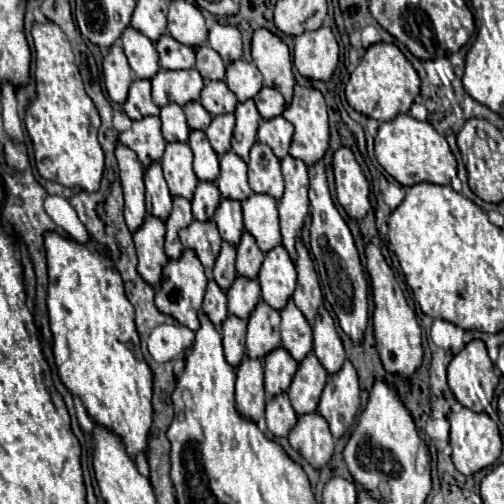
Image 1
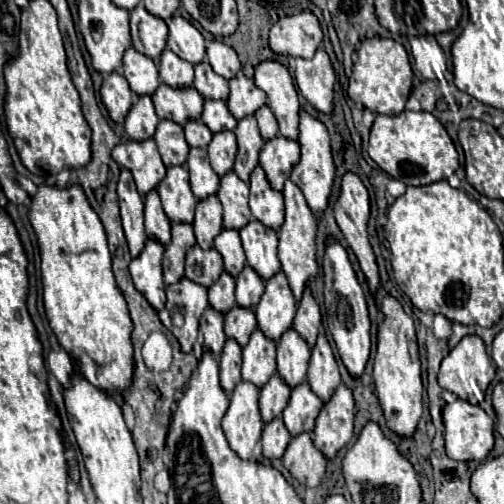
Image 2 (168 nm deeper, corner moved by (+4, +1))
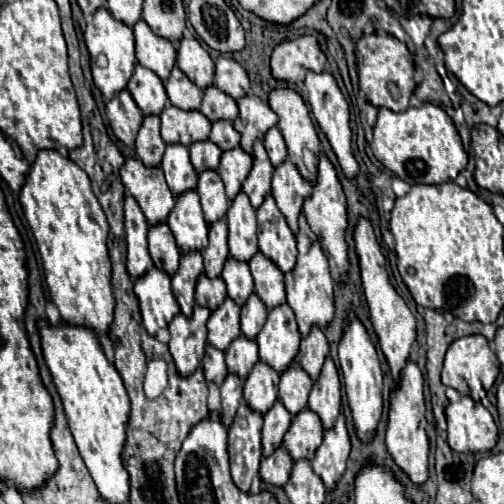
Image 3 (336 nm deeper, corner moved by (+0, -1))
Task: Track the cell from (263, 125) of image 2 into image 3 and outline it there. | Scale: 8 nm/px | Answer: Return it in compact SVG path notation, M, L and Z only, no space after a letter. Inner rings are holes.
M272 128L266 138L264 138L264 146L266 146L266 152L270 156L270 162L272 166L280 166L284 160L286 160L286 144L284 144L284 138L280 134L278 128Z

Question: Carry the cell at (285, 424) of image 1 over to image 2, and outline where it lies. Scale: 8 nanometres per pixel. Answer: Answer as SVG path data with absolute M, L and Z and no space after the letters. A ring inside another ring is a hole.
M274 418L272 422L268 422L262 430L262 448L264 448L264 456L266 458L282 458L284 450L290 442L290 434L288 428L284 426L282 418Z

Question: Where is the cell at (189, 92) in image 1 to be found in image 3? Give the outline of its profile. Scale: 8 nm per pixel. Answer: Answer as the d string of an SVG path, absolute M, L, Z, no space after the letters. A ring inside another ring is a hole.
M170 106L164 108L160 118L162 118L162 140L166 144L190 146L194 142L208 140L208 132L212 124L198 110L184 112L176 106Z

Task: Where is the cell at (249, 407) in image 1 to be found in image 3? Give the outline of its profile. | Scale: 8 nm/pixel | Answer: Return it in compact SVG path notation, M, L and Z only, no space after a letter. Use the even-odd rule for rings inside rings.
M244 402L240 404L232 426L228 428L228 454L230 454L230 472L238 490L248 492L252 478L258 474L262 460L260 446L262 416L252 412Z

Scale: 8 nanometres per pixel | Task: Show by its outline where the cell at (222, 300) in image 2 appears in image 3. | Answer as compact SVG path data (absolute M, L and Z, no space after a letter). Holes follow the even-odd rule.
M226 298L208 320L208 344L224 352L224 348L228 348L236 336L240 336L240 306Z

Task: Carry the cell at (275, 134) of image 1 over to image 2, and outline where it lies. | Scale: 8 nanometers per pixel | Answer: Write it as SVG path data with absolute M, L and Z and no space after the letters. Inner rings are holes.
M276 134L276 138L264 142L260 152L260 166L264 168L270 184L276 190L282 190L284 180L290 176L290 166L296 164L298 158L298 142L292 138L284 138L282 134Z

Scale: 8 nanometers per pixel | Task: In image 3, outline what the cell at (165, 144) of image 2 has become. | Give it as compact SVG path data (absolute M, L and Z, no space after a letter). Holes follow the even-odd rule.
M182 144L166 146L164 158L162 158L162 170L166 174L168 188L172 190L174 196L178 196L180 192L196 190L198 174L192 168L186 146L182 146Z

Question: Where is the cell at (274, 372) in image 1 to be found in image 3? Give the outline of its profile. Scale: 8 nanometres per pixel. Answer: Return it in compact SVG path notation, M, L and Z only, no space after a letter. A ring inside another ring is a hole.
M280 400L264 414L262 426L262 456L272 456L272 452L282 444L284 434L292 424L290 412L280 404Z

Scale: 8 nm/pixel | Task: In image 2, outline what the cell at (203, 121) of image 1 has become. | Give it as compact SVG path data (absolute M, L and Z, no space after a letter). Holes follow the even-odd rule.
M188 120L184 124L184 134L186 134L186 142L190 146L206 146L212 138L212 132L200 120Z

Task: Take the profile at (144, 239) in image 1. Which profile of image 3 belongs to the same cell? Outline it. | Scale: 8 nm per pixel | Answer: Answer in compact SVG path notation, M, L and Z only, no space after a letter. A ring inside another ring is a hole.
M158 268L138 278L134 292L140 304L142 326L150 336L156 336L160 328L168 328L172 318L180 314L180 306L170 288L170 276Z

